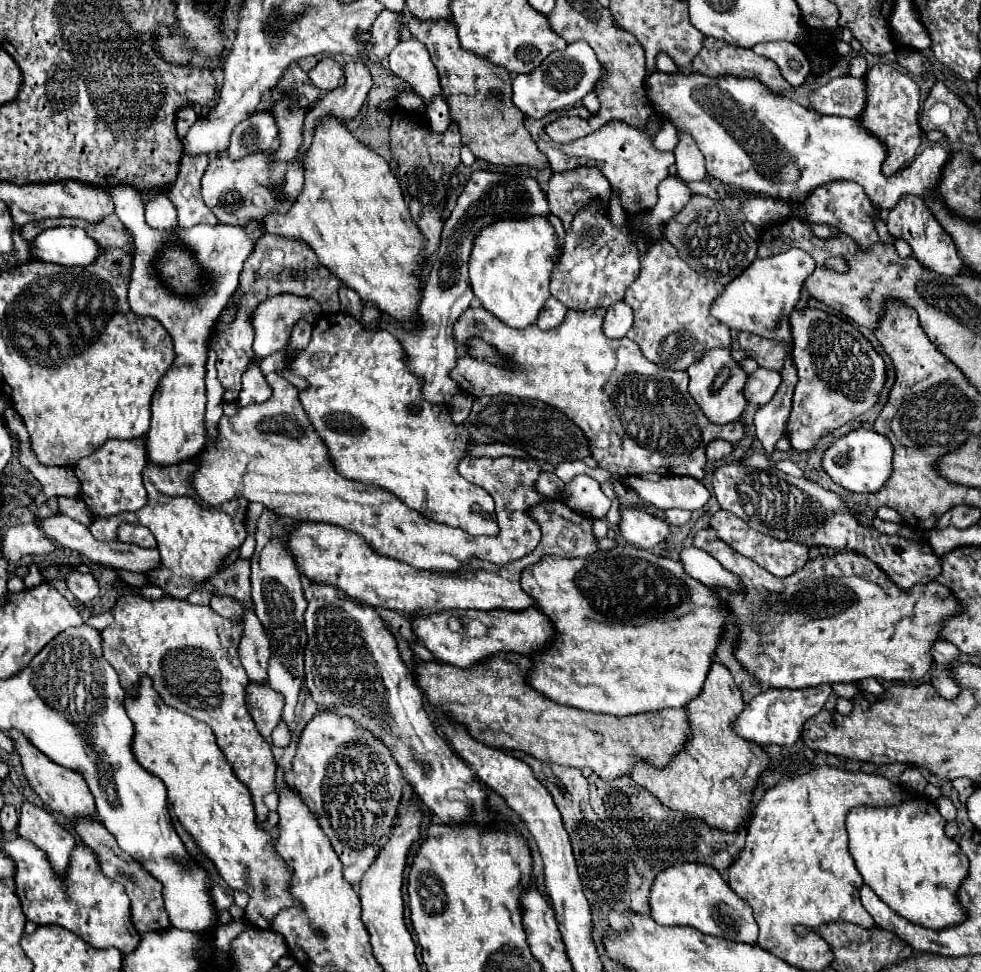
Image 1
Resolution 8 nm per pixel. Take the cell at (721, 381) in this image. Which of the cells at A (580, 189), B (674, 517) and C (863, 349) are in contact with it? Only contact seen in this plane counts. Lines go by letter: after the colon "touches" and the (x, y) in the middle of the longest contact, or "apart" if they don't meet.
A: apart
B: apart
C: apart

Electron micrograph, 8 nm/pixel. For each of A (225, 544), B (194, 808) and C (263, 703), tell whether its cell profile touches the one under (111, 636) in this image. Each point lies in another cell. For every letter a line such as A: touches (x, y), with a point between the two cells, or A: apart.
A: touches (177, 598)
B: touches (210, 729)
C: touches (250, 713)

